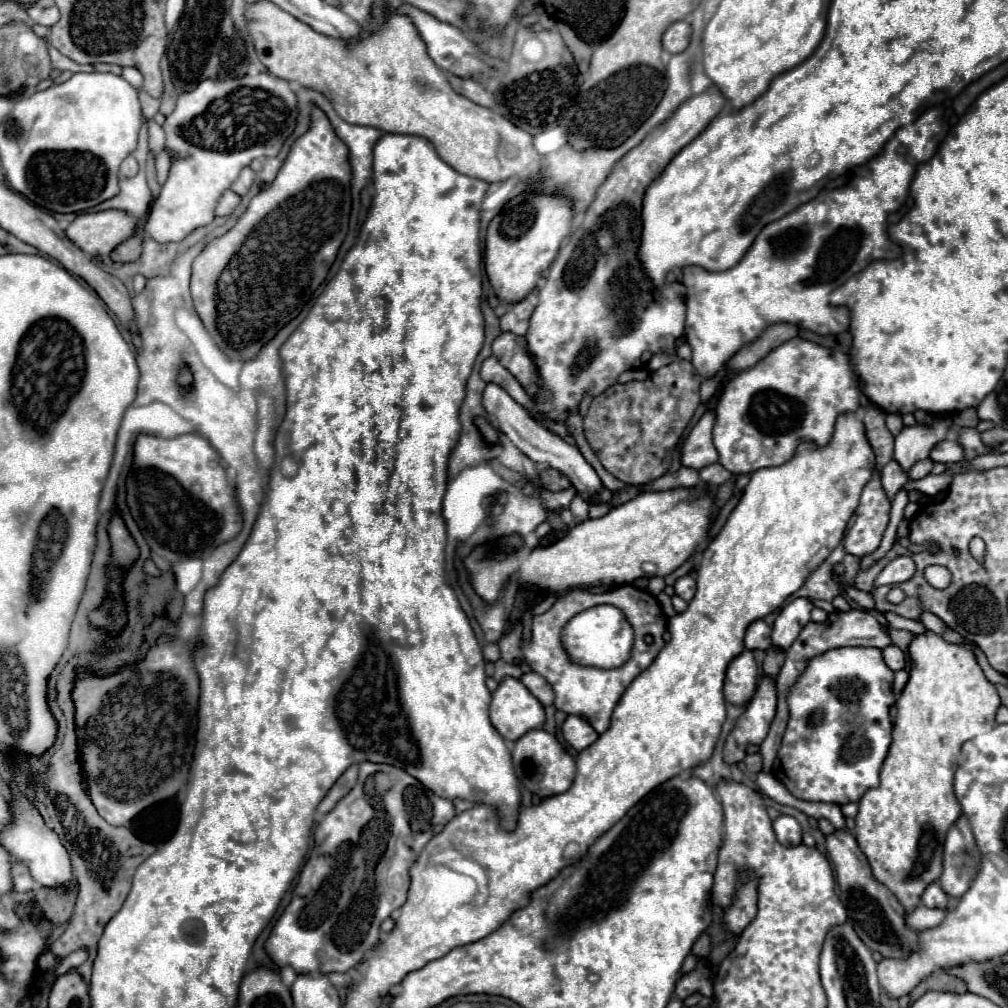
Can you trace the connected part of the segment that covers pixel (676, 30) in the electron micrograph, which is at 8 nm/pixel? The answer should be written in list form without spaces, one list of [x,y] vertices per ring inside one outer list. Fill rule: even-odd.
[[[687,21],[673,23],[663,35],[663,49],[669,53],[681,53],[687,49],[691,39],[691,25]]]

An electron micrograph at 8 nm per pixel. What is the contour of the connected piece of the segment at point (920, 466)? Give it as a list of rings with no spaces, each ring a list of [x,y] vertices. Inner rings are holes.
[[[931,459],[917,461],[913,465],[913,469],[909,471],[909,479],[923,479],[923,477],[927,477],[931,473],[931,469],[933,469],[933,461]]]

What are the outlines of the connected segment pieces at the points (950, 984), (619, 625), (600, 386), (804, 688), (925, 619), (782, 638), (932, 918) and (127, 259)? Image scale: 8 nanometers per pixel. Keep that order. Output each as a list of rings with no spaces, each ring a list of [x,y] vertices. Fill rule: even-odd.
[[[935,971],[931,973],[927,979],[923,979],[911,993],[911,1001],[915,1001],[917,997],[921,997],[925,991],[951,991],[951,993],[965,993],[965,983],[953,975],[947,975],[945,971]]]
[[[597,605],[573,617],[563,629],[563,645],[579,665],[593,665],[601,669],[613,669],[629,659],[633,647],[633,629],[625,621],[625,615],[613,605]]]
[[[711,85],[705,93],[687,99],[667,121],[657,125],[655,131],[651,131],[615,165],[613,173],[597,189],[593,203],[587,207],[579,231],[575,229],[567,243],[559,249],[557,259],[549,267],[547,283],[543,289],[539,289],[539,305],[531,315],[531,327],[525,335],[527,347],[533,353],[543,379],[541,399],[535,401],[535,405],[545,417],[563,421],[569,411],[581,403],[587,391],[599,395],[611,387],[623,371],[643,367],[651,355],[661,351],[675,353],[675,341],[683,337],[685,329],[685,305],[681,301],[685,289],[681,283],[673,283],[673,287],[679,287],[679,295],[673,299],[663,297],[659,303],[653,303],[651,285],[641,271],[641,263],[637,261],[637,245],[641,239],[641,197],[647,185],[665,169],[665,165],[685,145],[689,145],[707,127],[707,123],[725,109],[725,105],[727,99],[723,93]]]
[[[857,647],[857,649],[831,649],[821,657],[809,661],[801,681],[789,691],[789,723],[783,735],[775,765],[771,773],[797,797],[805,801],[823,801],[823,803],[857,803],[869,789],[879,785],[879,771],[885,761],[885,755],[891,745],[891,719],[889,707],[895,703],[893,691],[893,671],[885,665],[881,651],[875,647]],[[815,709],[823,709],[825,717],[819,725],[809,727],[807,715]]]
[[[923,609],[921,611],[921,615],[919,615],[919,621],[927,627],[927,629],[931,629],[931,631],[935,631],[935,633],[939,633],[939,635],[943,635],[947,641],[951,641],[951,643],[959,643],[959,641],[967,641],[967,639],[963,639],[961,635],[957,635],[955,631],[951,631],[949,627],[945,627],[945,623],[939,619],[939,617],[935,617],[933,613],[929,613],[927,609]]]
[[[799,597],[799,599],[789,601],[781,609],[771,633],[771,645],[775,649],[787,651],[793,645],[799,631],[811,621],[811,607],[813,607],[811,601],[805,601],[803,597]]]
[[[917,907],[914,912],[909,913],[909,921],[907,925],[913,927],[913,929],[931,929],[931,927],[937,927],[941,925],[943,917],[947,915],[947,909],[929,909]]]
[[[137,233],[137,235],[133,235],[131,239],[127,239],[125,243],[119,245],[111,253],[111,259],[117,261],[117,263],[131,263],[131,261],[137,261],[141,257],[141,251],[143,251],[143,235]]]

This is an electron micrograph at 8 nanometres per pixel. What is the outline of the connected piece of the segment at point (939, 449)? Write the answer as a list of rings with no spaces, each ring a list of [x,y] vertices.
[[[943,439],[943,441],[939,441],[931,449],[931,455],[929,457],[933,461],[941,461],[941,463],[949,465],[949,463],[961,461],[965,457],[965,451],[963,451],[963,447],[961,447],[961,443],[957,439],[951,439],[951,441],[949,439]]]

